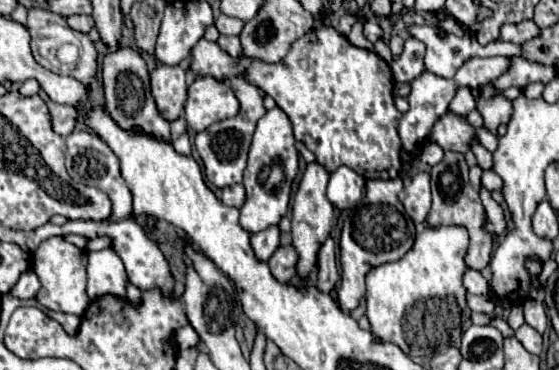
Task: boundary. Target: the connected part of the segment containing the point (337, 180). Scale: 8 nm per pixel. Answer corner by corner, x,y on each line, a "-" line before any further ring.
343,165
337,171
333,171
329,177
327,199
339,211
353,209
361,201
363,187
365,187
365,179
359,173
355,173
353,169

